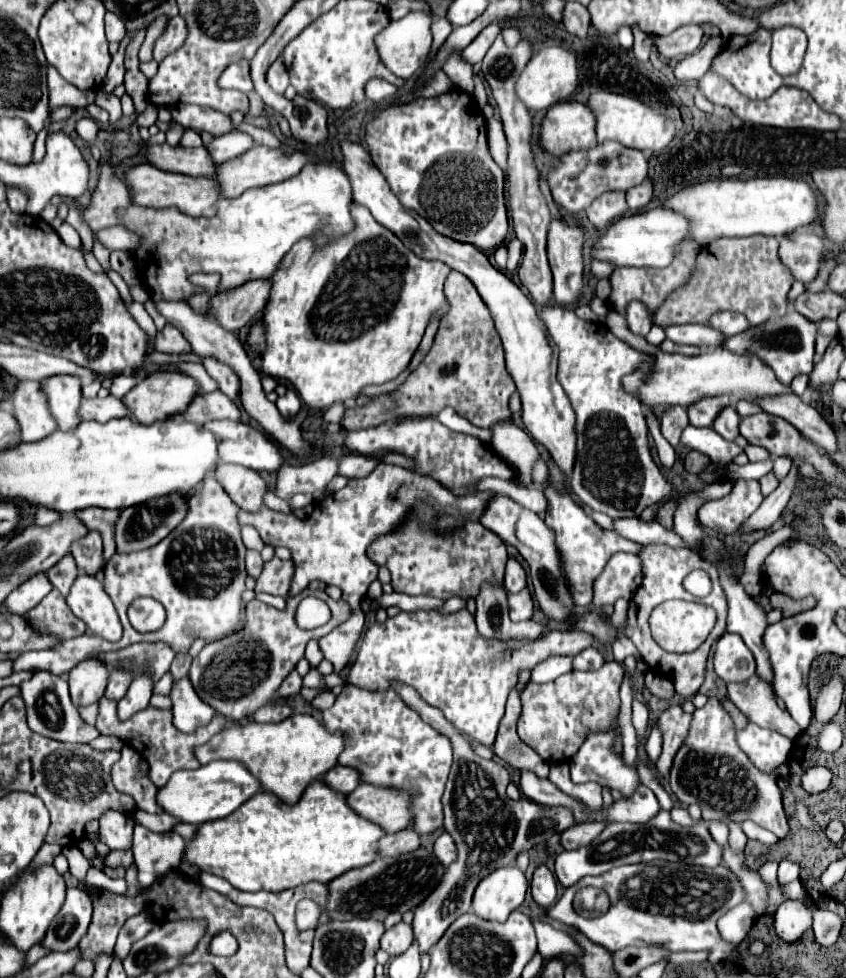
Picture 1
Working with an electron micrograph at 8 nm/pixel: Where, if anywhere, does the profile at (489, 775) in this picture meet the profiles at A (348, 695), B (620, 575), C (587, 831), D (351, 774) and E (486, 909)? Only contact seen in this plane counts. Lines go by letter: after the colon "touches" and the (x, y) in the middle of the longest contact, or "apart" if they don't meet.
A: touches (442, 734)
B: apart
C: touches (569, 828)
D: apart
E: touches (484, 877)

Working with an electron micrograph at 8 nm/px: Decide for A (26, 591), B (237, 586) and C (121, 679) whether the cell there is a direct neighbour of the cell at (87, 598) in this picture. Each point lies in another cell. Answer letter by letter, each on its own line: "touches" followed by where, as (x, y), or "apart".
A: apart
B: touches (117, 615)
C: apart

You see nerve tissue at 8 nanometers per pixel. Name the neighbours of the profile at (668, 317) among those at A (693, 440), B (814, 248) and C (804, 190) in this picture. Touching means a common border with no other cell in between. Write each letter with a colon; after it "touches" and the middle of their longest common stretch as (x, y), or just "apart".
A: apart
B: touches (783, 262)
C: touches (740, 236)

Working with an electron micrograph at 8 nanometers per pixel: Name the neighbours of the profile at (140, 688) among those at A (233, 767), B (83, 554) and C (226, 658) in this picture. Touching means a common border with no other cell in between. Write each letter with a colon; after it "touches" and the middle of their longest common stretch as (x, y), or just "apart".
A: apart
B: apart
C: apart

